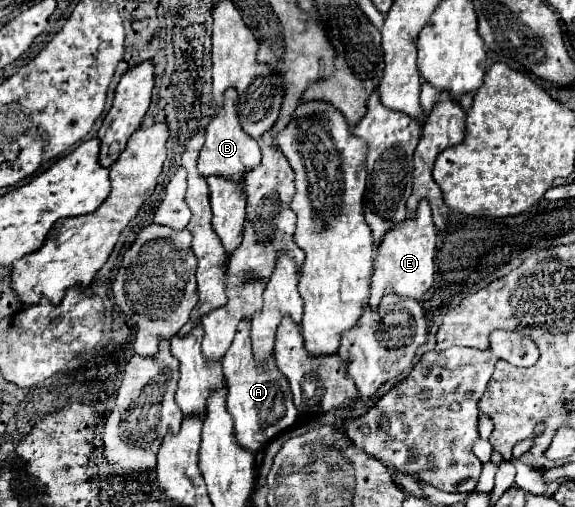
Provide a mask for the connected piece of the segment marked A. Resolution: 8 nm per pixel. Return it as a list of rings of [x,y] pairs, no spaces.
[[[241,323],[241,331],[237,331],[229,351],[221,359],[221,365],[227,381],[227,413],[233,417],[235,439],[239,447],[257,453],[267,447],[273,437],[295,425],[299,411],[293,407],[289,383],[277,371],[273,357],[265,367],[257,367],[257,363],[253,363],[249,347],[249,323]]]

